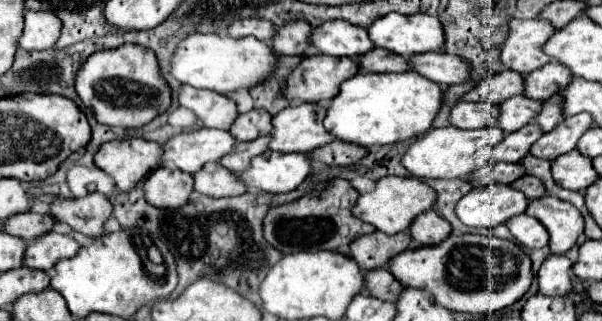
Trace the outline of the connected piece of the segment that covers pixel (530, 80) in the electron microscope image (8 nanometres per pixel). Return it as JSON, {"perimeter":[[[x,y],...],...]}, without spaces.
{"perimeter":[[[552,60],[546,66],[524,76],[524,96],[532,100],[550,98],[560,86],[564,86],[564,82],[568,82],[568,78],[572,78],[570,70]]]}

